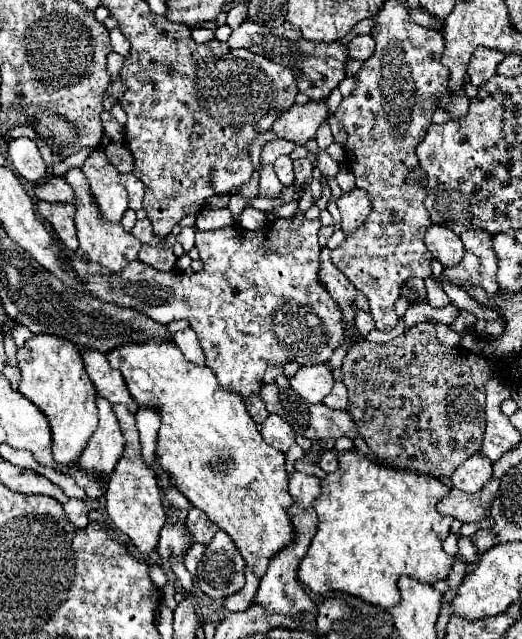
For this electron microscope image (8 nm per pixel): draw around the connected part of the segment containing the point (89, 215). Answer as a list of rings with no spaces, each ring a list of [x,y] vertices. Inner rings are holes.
[[[70,168],[64,174],[64,180],[72,186],[74,194],[76,194],[76,232],[78,232],[78,242],[80,248],[74,252],[72,256],[72,266],[76,270],[78,276],[86,276],[86,274],[108,274],[108,272],[118,272],[122,268],[126,268],[132,260],[138,258],[138,252],[142,248],[142,242],[138,238],[134,238],[128,230],[124,230],[124,226],[120,222],[104,222],[100,218],[100,212],[96,210],[96,202],[92,202],[92,190],[88,186],[88,180],[84,178],[80,168]]]

